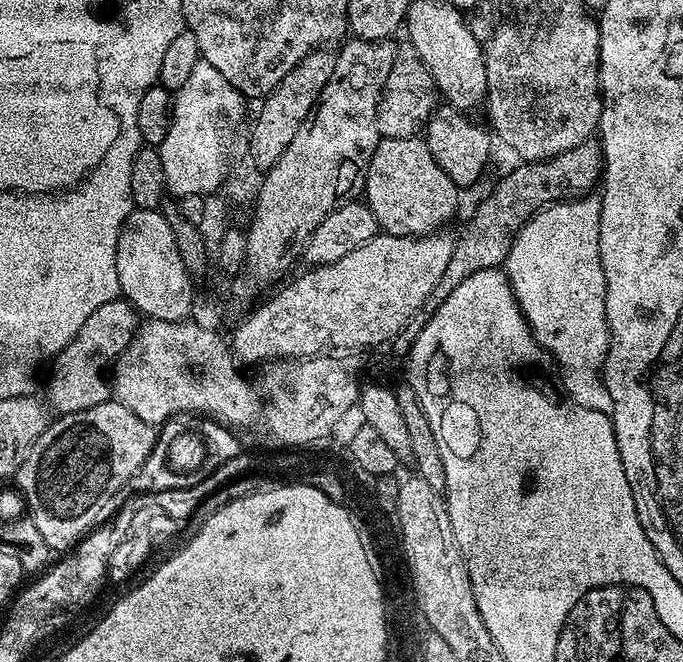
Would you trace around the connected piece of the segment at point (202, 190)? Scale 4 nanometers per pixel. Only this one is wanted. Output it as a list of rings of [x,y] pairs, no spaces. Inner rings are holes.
[[[198,61],[190,78],[186,78],[186,86],[174,94],[170,130],[166,130],[166,138],[158,145],[167,191],[171,195],[173,192],[173,197],[205,197],[221,187],[229,176],[228,151],[232,148],[236,127],[246,120],[245,105],[246,100],[240,91],[230,86],[230,82],[222,78],[210,62]]]

